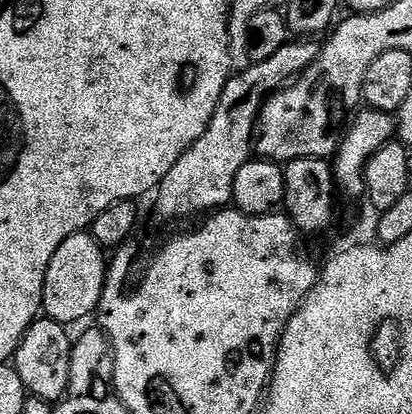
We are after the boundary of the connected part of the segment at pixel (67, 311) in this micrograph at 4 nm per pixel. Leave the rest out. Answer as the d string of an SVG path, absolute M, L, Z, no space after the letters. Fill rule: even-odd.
M83 231L64 239L56 255L52 255L52 263L48 263L48 271L44 275L42 313L49 320L58 321L67 327L73 327L77 321L84 320L89 313L91 316L102 298L107 268L107 254L89 232Z

